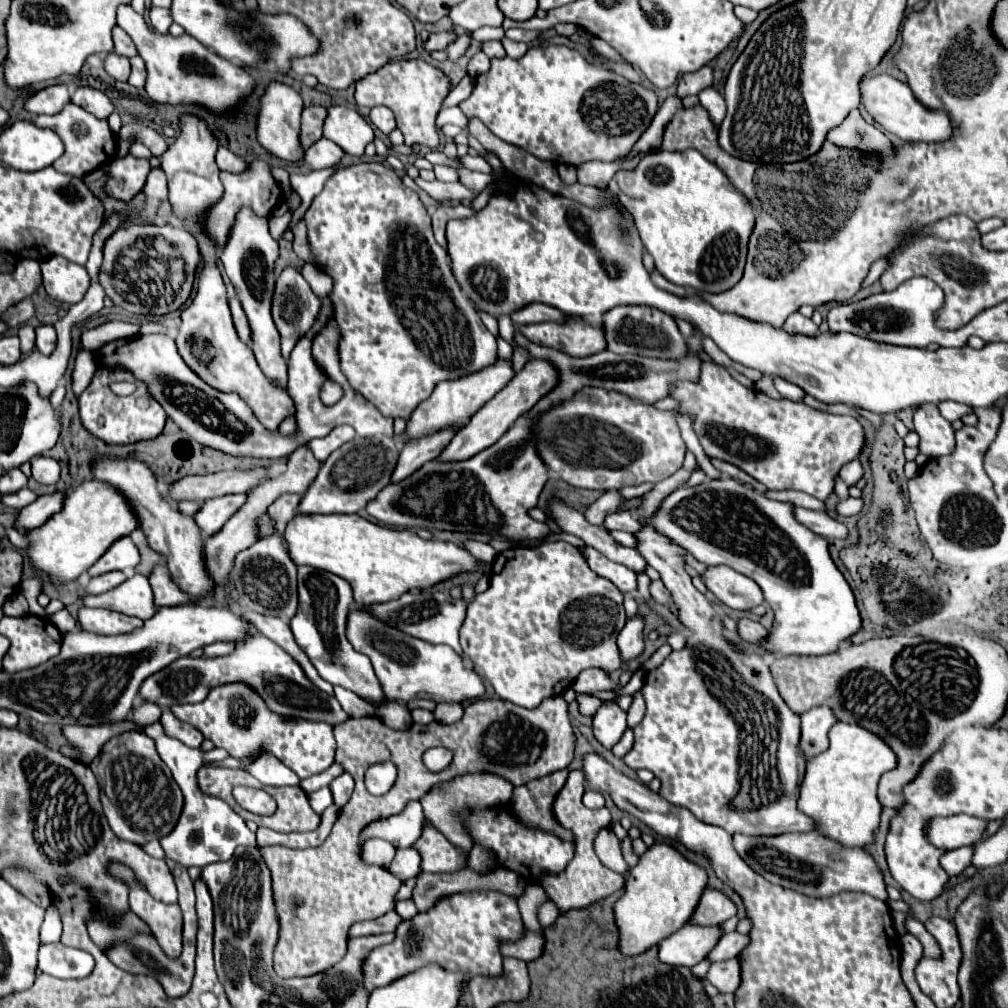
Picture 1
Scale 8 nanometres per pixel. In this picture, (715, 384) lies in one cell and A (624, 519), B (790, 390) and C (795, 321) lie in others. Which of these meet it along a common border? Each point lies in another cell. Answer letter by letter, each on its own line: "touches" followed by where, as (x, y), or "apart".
A: apart
B: touches (792, 400)
C: apart

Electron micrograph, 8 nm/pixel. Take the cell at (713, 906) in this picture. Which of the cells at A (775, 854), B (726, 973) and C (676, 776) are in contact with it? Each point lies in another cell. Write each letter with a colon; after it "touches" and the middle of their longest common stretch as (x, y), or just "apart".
A: apart
B: apart
C: apart

